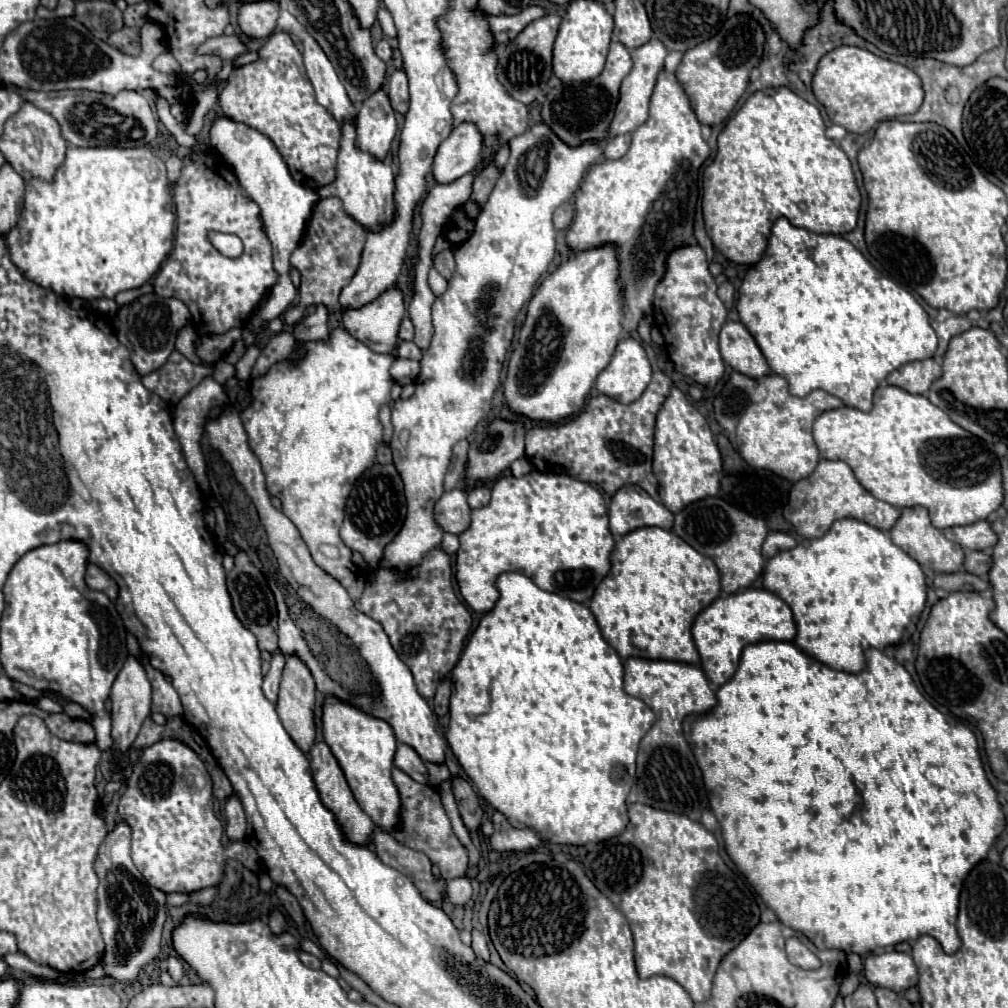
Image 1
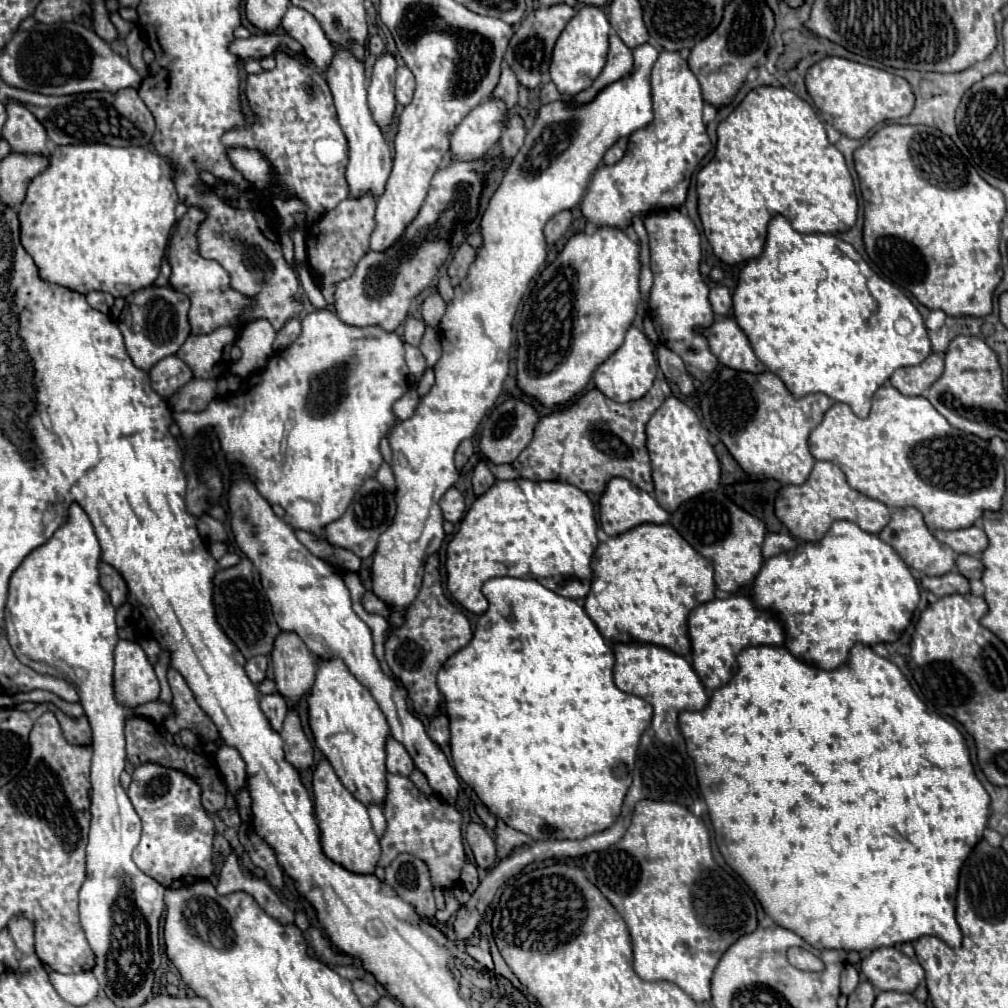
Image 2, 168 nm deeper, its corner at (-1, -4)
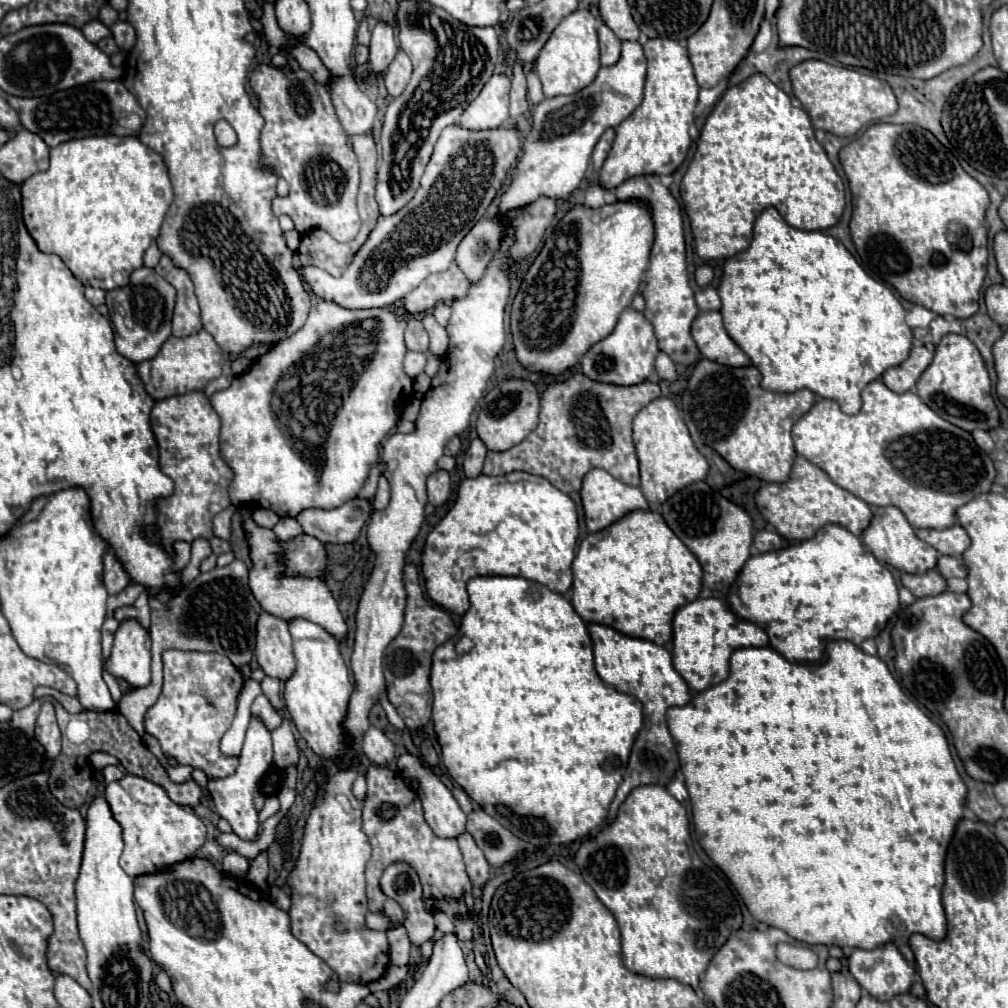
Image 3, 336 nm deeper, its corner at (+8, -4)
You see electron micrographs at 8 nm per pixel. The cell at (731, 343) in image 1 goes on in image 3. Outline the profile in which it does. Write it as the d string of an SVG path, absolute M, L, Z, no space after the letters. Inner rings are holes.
M700 312L692 322L692 336L700 354L724 366L748 366L750 358L728 336L720 312Z

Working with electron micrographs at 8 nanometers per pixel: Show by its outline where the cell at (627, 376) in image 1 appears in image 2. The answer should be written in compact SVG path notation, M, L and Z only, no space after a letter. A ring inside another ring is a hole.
M631 326L625 334L625 342L603 364L599 364L595 368L595 372L593 372L595 386L605 396L609 396L611 400L617 400L617 402L629 402L629 400L641 398L643 394L647 394L647 390L651 388L655 374L657 374L655 348L657 348L655 342L651 342L639 328Z

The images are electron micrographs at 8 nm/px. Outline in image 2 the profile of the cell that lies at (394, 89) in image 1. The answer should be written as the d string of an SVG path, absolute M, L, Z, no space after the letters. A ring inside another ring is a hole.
M407 66L397 68L397 82L395 82L395 98L401 106L411 102L415 90L415 76Z

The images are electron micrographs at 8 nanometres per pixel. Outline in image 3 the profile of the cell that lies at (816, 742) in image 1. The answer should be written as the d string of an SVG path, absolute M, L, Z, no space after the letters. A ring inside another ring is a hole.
M846 640L828 642L826 652L828 660L824 664L796 664L782 658L782 654L770 646L738 648L730 658L730 676L724 682L696 694L686 706L668 708L666 720L672 738L676 738L680 770L690 792L696 838L712 862L736 886L750 914L768 926L784 930L798 942L874 950L886 942L908 938L914 932L942 940L946 936L946 916L942 908L944 858L950 838L954 836L954 826L964 818L966 784L956 770L942 728L902 692L878 656L870 656Z

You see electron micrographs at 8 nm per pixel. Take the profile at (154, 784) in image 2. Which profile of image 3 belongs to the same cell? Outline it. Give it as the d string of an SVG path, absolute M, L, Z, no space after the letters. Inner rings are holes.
M126 774L118 782L106 786L106 798L124 832L124 852L120 856L120 866L130 876L166 872L178 862L196 858L196 852L206 842L204 822L190 808L172 802L160 784Z

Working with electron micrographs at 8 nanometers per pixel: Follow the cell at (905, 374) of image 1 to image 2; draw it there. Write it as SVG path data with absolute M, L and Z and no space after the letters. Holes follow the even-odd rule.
M929 354L921 364L899 368L891 376L891 384L905 396L921 396L943 374L943 358Z

